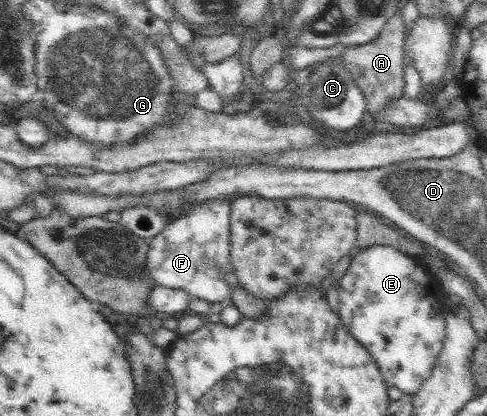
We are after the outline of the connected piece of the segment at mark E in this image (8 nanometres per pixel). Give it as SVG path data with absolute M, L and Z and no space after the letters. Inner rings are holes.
M376 244L353 252L352 263L342 277L337 292L340 320L347 325L352 336L371 352L388 385L398 388L404 394L418 393L431 374L446 338L446 304L438 287L436 274L421 260L409 257L392 247Z

